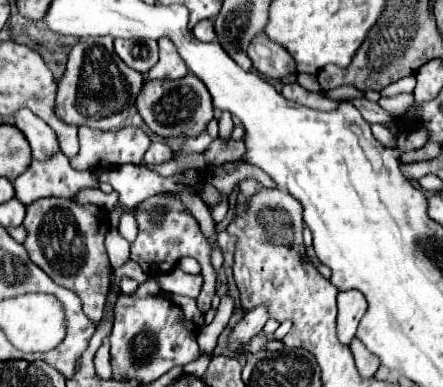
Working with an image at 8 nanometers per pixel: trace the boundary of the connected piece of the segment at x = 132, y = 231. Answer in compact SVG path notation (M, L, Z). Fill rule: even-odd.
M123 215L121 217L121 221L119 221L119 233L129 243L137 237L137 223L133 223L133 217L131 215Z

